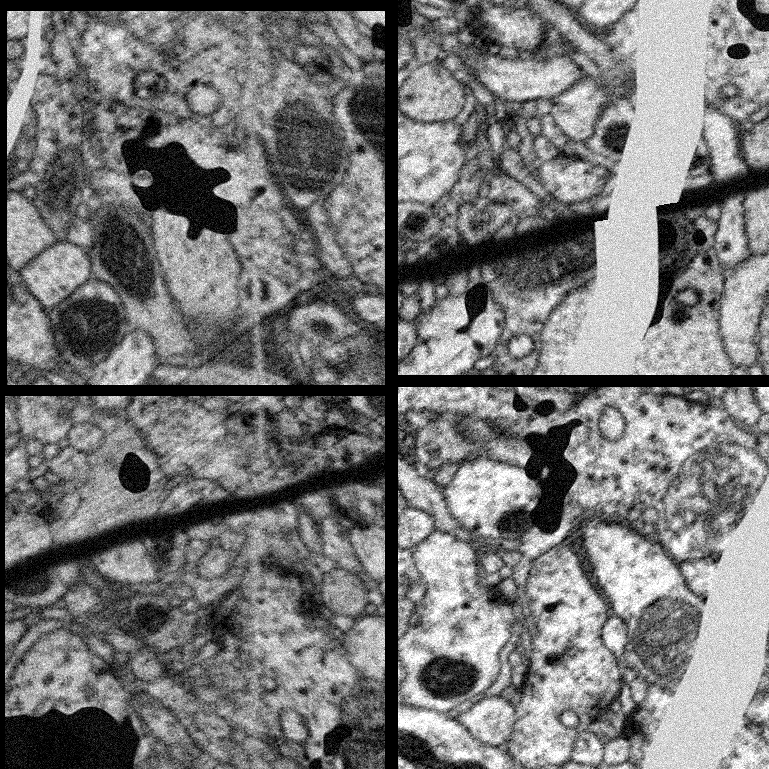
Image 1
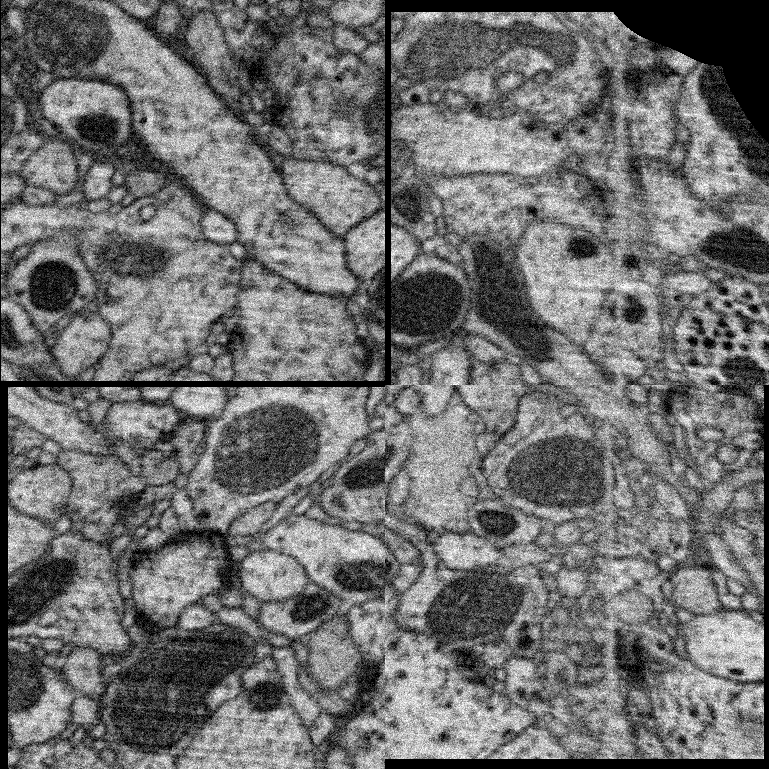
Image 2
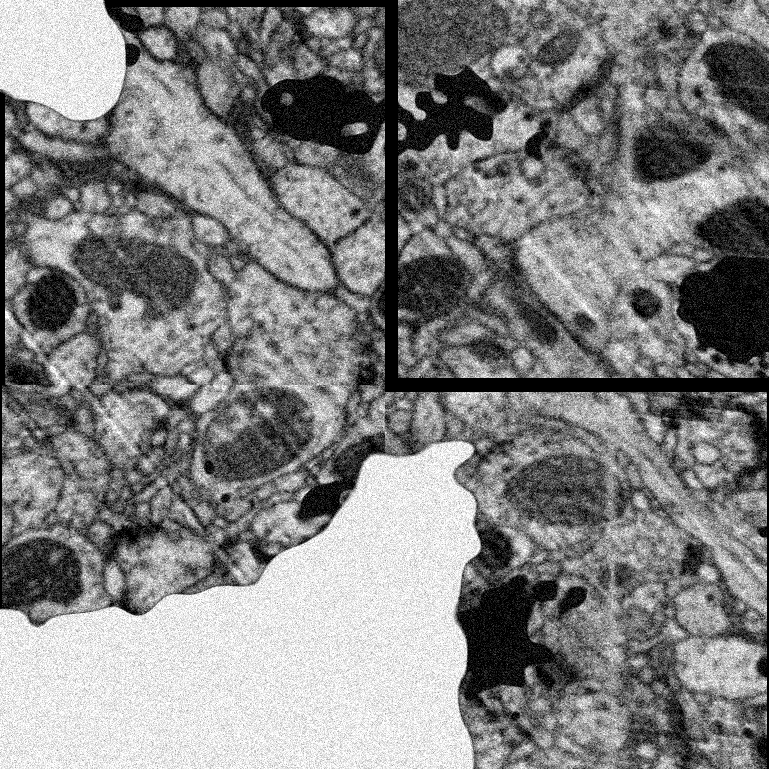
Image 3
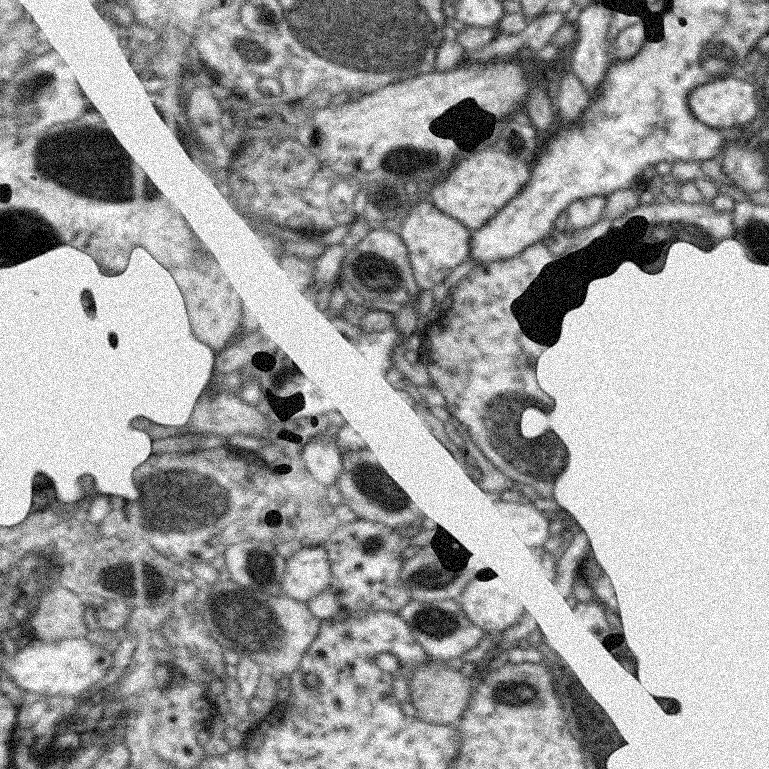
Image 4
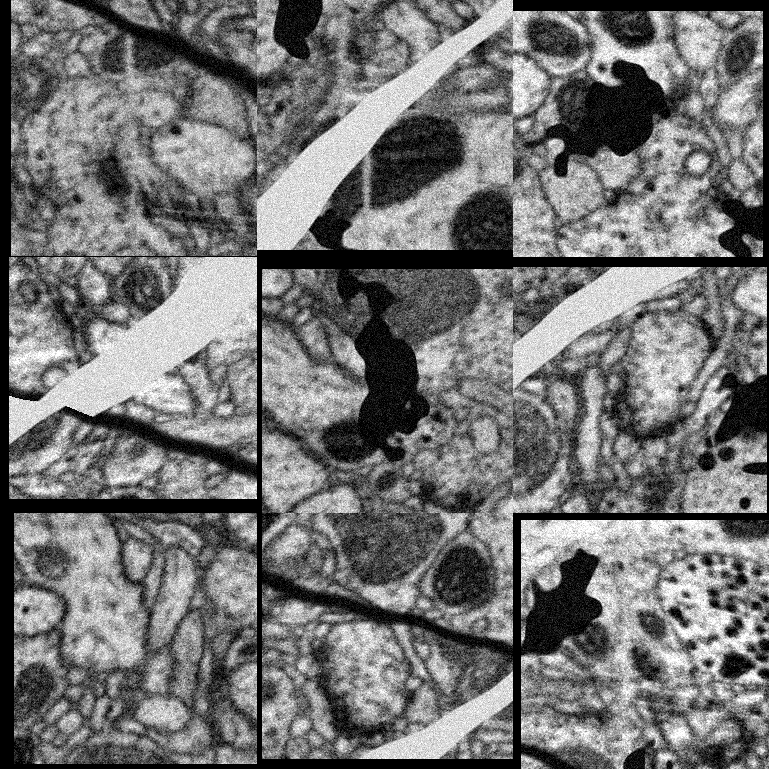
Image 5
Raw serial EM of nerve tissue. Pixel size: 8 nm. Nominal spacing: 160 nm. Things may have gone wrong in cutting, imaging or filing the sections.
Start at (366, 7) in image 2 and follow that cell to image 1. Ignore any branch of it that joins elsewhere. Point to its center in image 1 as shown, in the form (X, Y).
(19, 16)

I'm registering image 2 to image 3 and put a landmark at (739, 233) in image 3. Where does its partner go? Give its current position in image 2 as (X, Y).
(732, 251)

